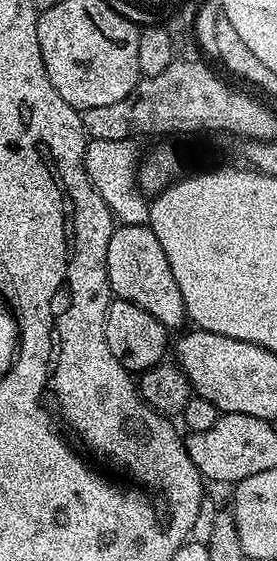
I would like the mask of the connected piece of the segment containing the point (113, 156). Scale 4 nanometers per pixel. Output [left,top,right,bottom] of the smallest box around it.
[84,139,150,226]

